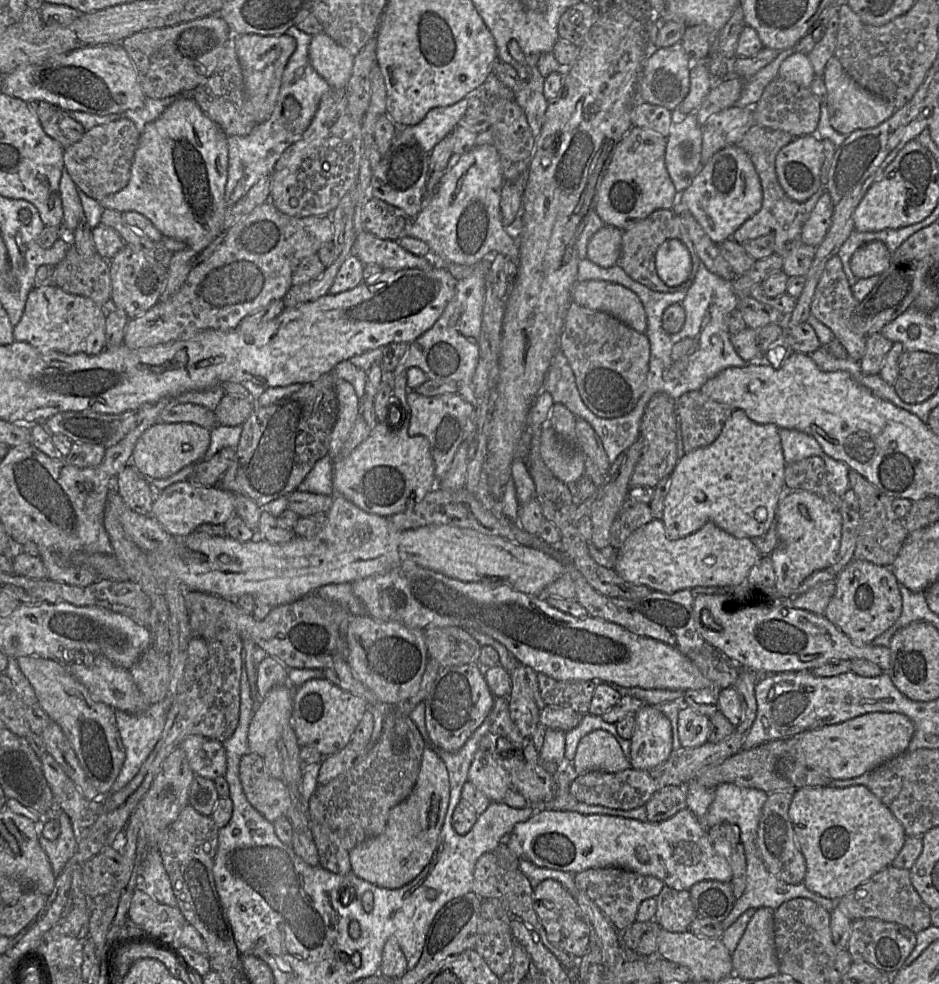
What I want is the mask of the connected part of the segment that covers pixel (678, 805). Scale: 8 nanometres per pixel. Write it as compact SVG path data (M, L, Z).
M666 786L652 794L645 804L647 821L663 822L687 808L684 786Z

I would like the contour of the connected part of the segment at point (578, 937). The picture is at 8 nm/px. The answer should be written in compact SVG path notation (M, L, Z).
M546 879L533 889L533 906L542 923L548 940L559 950L574 958L581 958L589 947L589 927L583 919L576 899L558 881Z

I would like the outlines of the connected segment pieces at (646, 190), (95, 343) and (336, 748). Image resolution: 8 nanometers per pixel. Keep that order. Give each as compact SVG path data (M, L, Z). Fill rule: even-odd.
M632 126L617 144L613 157L596 185L590 210L596 210L607 225L626 231L658 209L672 209L678 193L667 171L667 138L657 132Z
M54 284L39 285L29 292L23 315L13 328L13 337L42 351L94 355L106 347L106 314L106 308L90 298L65 292Z
M326 678L304 683L294 695L292 726L299 744L315 748L322 756L331 756L345 748L363 718L368 703L334 685Z

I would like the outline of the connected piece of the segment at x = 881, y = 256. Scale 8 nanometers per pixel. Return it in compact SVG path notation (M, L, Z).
M879 240L860 246L850 259L850 269L858 279L880 276L890 264L891 254Z

